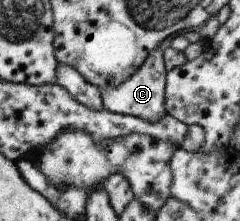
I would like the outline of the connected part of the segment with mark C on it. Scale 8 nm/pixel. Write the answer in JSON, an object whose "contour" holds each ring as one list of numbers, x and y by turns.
{"contour":[[155,47,127,80,120,82,117,86,104,86,98,89,102,107,109,112,136,116,144,121,154,121,161,118,166,113,164,109,166,73,162,51]]}

